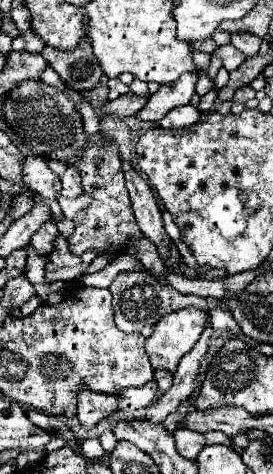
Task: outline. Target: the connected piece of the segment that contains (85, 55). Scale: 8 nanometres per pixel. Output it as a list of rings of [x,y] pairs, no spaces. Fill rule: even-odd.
[[[85,41],[83,47],[77,47],[73,51],[59,51],[53,47],[45,47],[41,55],[61,75],[67,87],[81,93],[99,85],[103,71],[91,51],[89,41]]]

